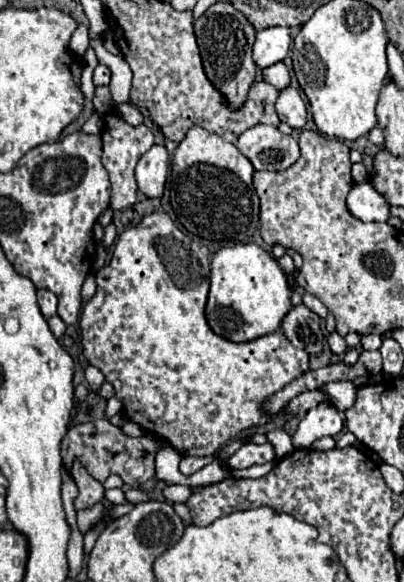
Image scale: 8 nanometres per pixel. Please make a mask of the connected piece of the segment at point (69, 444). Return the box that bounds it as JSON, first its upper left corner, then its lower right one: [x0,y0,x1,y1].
[62,419,160,485]

